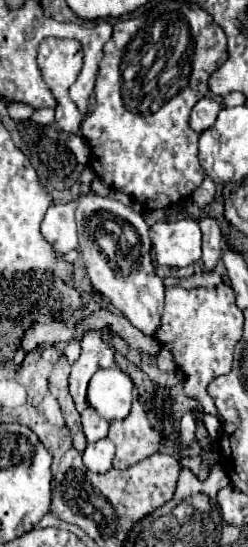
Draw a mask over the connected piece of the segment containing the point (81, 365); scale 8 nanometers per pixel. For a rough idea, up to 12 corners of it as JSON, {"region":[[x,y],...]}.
{"region":[[91,330],[71,366],[69,392],[77,410],[87,406],[87,384],[99,368],[115,368],[109,338]]}

